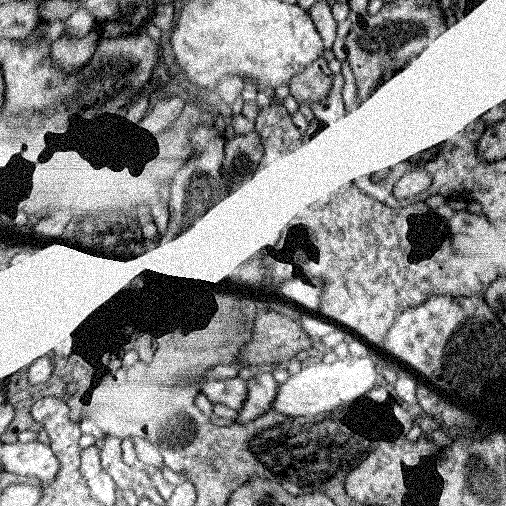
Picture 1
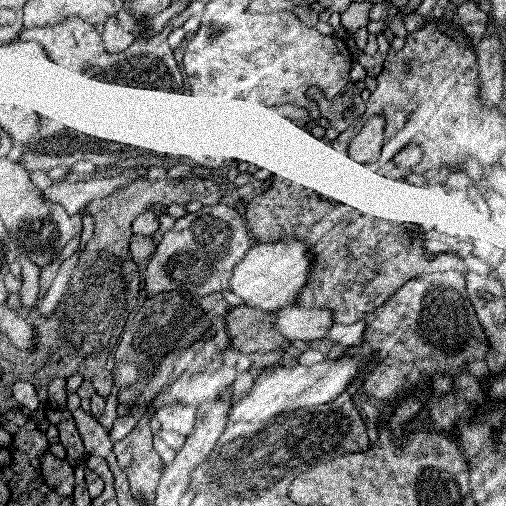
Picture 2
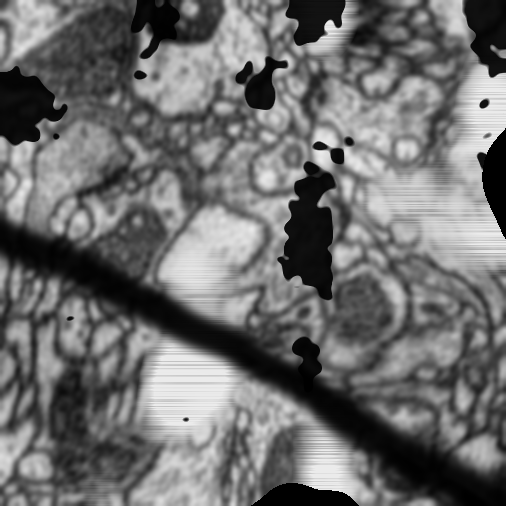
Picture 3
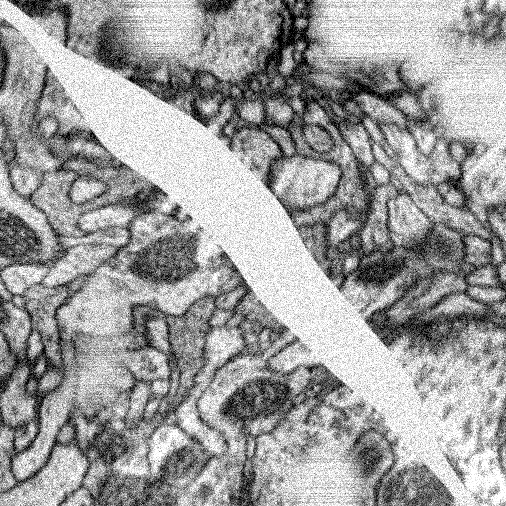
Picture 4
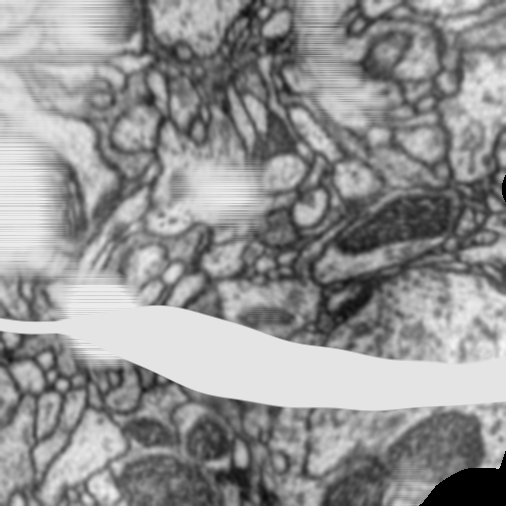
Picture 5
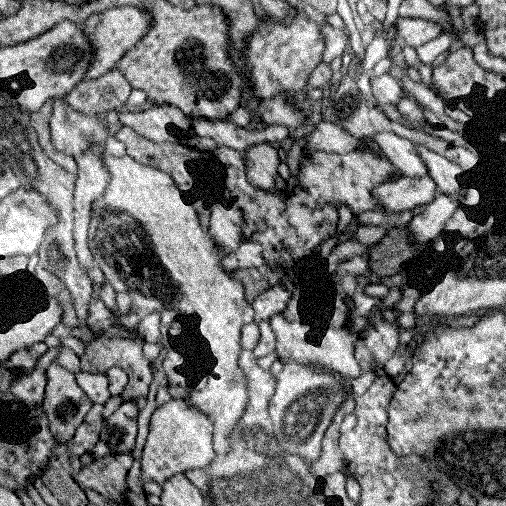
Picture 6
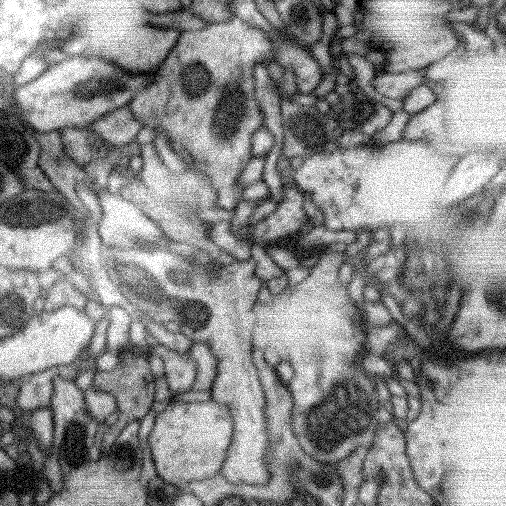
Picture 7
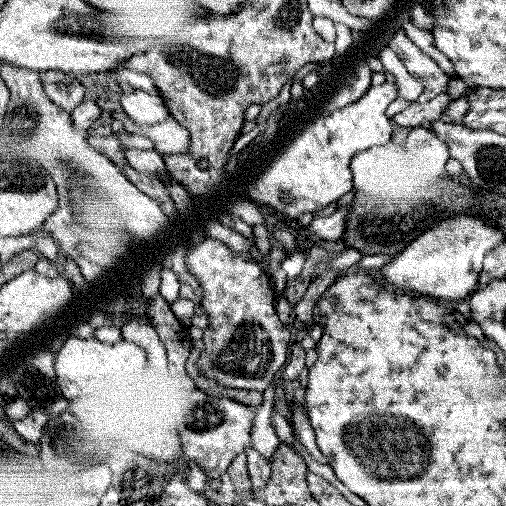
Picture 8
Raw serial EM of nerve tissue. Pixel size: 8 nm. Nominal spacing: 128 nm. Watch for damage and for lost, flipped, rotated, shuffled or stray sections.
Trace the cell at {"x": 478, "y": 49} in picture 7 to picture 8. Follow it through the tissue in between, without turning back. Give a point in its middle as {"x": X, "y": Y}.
{"x": 421, "y": 67}

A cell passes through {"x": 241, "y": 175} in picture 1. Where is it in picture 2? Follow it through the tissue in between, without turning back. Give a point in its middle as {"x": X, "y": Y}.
{"x": 248, "y": 192}

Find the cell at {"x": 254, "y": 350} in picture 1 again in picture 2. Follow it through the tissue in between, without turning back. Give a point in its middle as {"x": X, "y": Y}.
{"x": 250, "y": 329}

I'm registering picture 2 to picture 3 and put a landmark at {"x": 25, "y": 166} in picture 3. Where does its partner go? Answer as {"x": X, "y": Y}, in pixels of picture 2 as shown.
{"x": 91, "y": 210}

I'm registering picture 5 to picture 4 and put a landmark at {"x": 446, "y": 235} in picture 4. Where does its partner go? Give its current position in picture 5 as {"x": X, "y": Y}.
{"x": 421, "y": 207}

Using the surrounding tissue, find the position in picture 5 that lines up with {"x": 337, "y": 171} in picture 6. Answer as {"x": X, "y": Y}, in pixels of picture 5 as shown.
{"x": 250, "y": 138}

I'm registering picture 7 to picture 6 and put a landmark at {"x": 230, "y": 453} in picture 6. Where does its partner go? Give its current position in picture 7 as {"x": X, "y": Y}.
{"x": 229, "y": 460}

